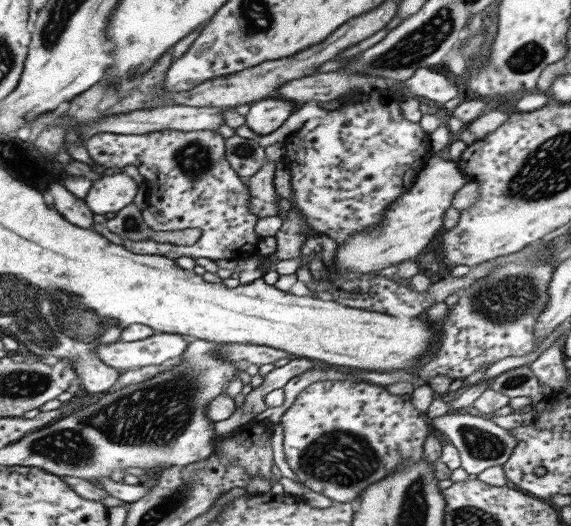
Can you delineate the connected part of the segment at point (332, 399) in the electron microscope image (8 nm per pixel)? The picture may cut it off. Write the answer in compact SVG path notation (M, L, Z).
M317 380L303 388L281 415L283 459L297 481L328 497L332 503L347 503L365 487L399 471L403 463L422 457L429 421L409 401L409 395L390 395L385 387L363 381Z

